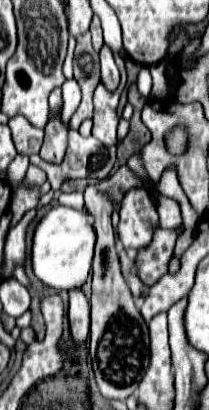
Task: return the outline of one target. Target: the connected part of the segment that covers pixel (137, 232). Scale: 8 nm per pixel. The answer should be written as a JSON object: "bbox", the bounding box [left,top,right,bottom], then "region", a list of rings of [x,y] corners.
{"bbox":[117,190,159,250],"region":[[[129,190],[121,200],[119,210],[119,226],[117,234],[123,242],[125,250],[129,248],[145,248],[149,246],[153,232],[159,228],[159,216],[155,202],[151,200],[147,190]]]}

